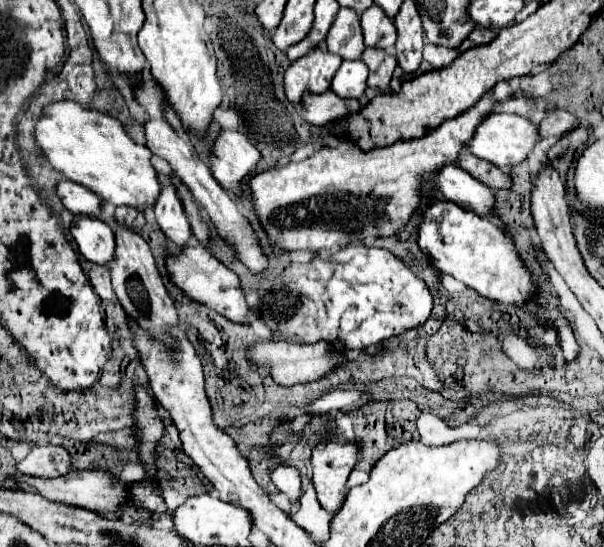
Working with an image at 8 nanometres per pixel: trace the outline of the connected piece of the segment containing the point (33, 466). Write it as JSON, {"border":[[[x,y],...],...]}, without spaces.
{"border":[[[40,445],[40,447],[34,447],[16,467],[22,475],[52,479],[68,473],[70,455],[62,447]]]}

